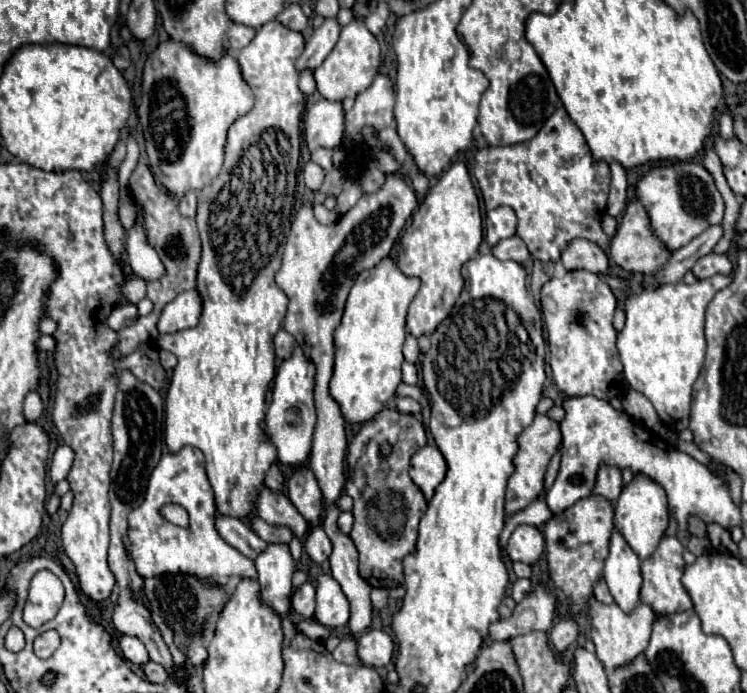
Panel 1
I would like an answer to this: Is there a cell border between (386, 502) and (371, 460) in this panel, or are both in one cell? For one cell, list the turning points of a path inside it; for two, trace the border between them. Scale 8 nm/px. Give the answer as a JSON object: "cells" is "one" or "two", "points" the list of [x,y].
{"cells":"one","points":[[374,481]]}

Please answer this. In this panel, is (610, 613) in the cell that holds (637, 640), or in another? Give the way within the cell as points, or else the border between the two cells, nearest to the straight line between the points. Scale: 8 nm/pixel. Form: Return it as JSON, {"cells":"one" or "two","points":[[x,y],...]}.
{"cells":"one","points":[[629,622]]}

